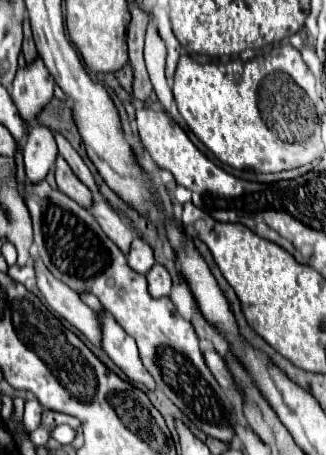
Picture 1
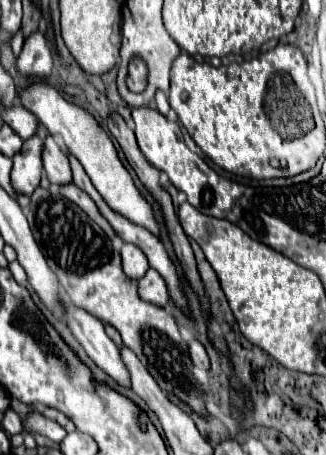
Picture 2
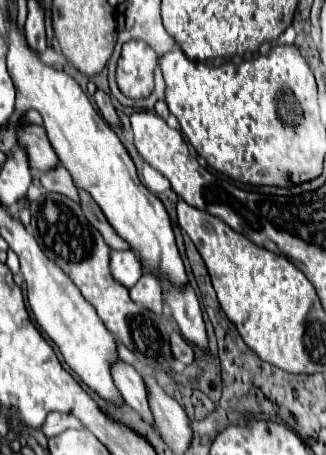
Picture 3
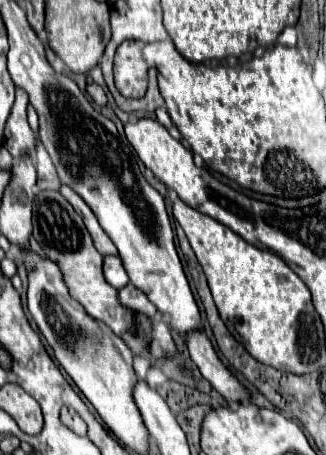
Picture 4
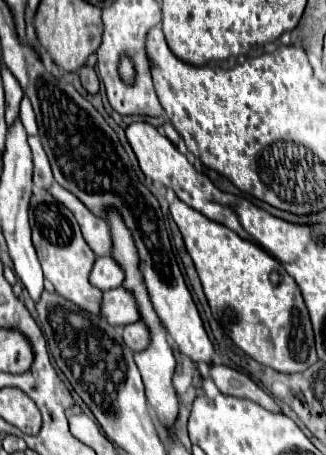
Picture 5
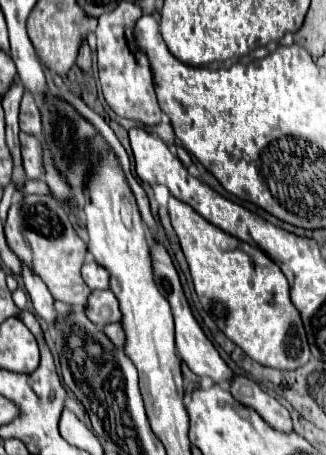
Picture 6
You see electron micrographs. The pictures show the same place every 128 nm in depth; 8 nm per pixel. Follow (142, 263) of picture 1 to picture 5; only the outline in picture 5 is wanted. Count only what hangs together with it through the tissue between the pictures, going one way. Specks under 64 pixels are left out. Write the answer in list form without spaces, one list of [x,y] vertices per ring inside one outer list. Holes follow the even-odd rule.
[[[98,256],[92,266],[92,272],[90,272],[90,284],[94,284],[96,288],[100,288],[104,292],[104,290],[122,286],[122,282],[124,282],[122,268],[108,256]]]

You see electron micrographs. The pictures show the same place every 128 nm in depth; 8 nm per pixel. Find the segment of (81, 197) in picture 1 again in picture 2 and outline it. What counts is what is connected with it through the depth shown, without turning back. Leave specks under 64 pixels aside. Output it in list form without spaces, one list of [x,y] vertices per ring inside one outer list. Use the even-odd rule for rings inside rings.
[[[50,134],[44,138],[42,164],[44,164],[46,176],[48,176],[48,180],[52,184],[68,184],[68,182],[72,182],[68,156],[62,152],[62,148],[56,144],[56,140]]]

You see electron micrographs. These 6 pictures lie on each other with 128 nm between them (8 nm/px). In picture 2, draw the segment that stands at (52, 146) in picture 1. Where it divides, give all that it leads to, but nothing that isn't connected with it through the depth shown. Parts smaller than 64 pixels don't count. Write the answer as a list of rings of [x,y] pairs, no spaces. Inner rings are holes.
[[[32,136],[30,140],[24,142],[20,152],[14,154],[12,158],[14,166],[10,172],[10,180],[12,180],[12,188],[16,194],[30,196],[38,188],[40,174],[42,174],[40,146],[42,146],[42,138]]]

